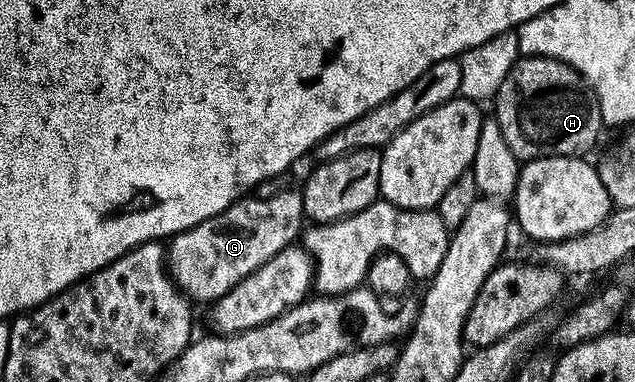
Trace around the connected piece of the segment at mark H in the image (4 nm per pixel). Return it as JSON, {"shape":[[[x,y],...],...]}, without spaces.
{"shape":[[[518,58],[511,72],[507,72],[507,80],[499,84],[495,105],[495,120],[507,140],[507,148],[511,148],[511,152],[522,163],[536,158],[579,158],[588,155],[588,150],[596,144],[597,137],[603,131],[601,107],[597,105],[593,91],[575,68],[557,58]]]}

